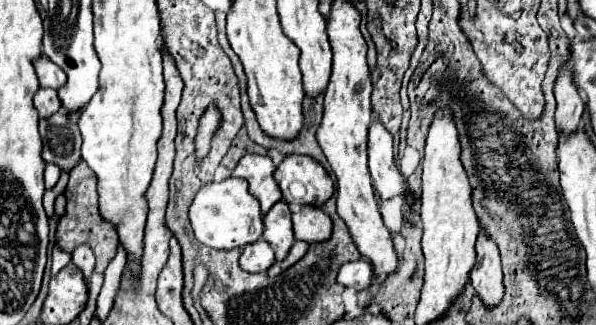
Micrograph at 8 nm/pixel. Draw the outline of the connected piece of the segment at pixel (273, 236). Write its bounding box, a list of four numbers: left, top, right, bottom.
[263,199,295,261]

